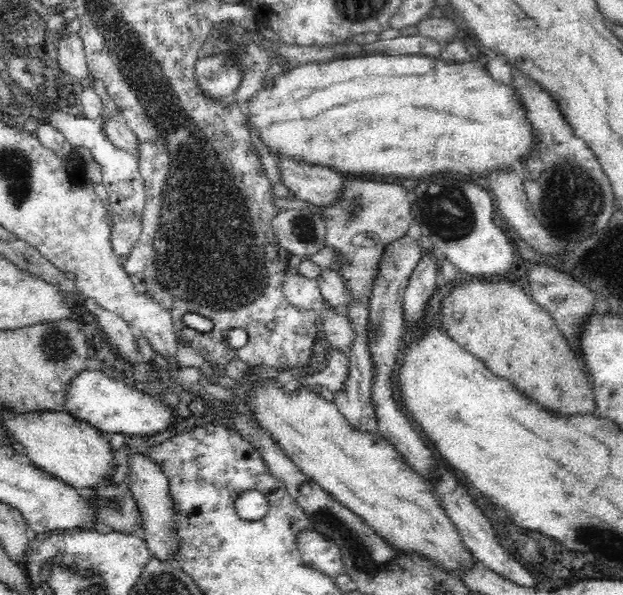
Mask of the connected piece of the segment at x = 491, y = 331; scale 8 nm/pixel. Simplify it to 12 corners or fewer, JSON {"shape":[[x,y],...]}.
{"shape":[[503,276],[439,299],[465,351],[563,415],[594,389],[555,318]]}

